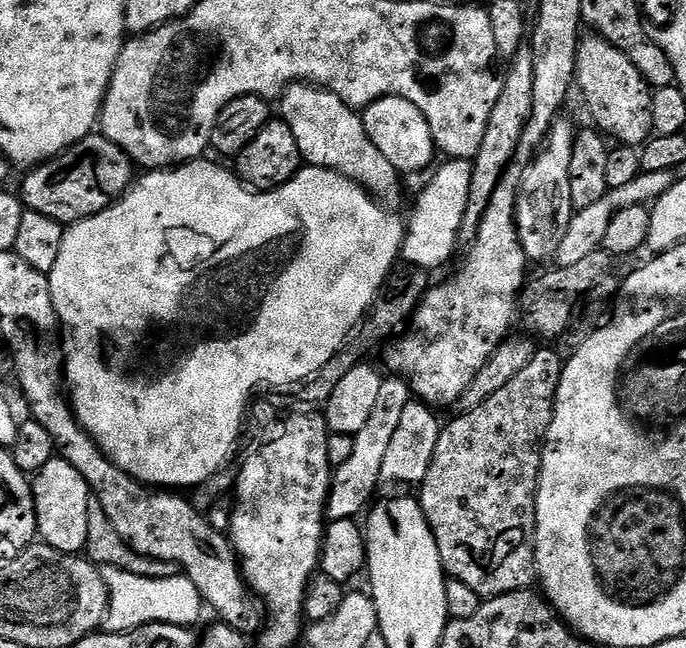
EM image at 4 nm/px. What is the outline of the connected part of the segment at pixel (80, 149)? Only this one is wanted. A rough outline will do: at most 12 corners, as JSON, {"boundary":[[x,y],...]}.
{"boundary":[[93,134],[35,165],[27,211],[71,226],[132,187],[132,160]]}

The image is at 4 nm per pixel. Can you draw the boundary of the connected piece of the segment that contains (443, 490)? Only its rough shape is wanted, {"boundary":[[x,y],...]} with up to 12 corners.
{"boundary":[[562,356],[440,429],[418,499],[445,573],[537,583]]}

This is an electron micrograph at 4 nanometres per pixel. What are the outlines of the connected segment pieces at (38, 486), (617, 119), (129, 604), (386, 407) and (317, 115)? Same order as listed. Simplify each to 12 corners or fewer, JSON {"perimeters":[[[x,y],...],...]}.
{"perimeters":[[[47,460],[31,481],[39,539],[88,546],[86,478]],[[595,34],[576,51],[575,87],[620,146],[653,135],[652,94],[620,48]],[[117,568],[109,632],[144,624],[196,626],[200,592],[181,574],[146,578]],[[385,378],[374,410],[334,468],[328,520],[356,520],[381,487],[409,381]],[[307,82],[279,119],[305,165],[342,174],[381,201],[401,173],[370,142],[359,111]]]}

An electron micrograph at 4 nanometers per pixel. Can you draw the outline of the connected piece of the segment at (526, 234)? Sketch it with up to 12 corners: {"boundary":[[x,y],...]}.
{"boundary":[[552,125],[523,169],[516,228],[551,261],[572,221],[574,128]]}

